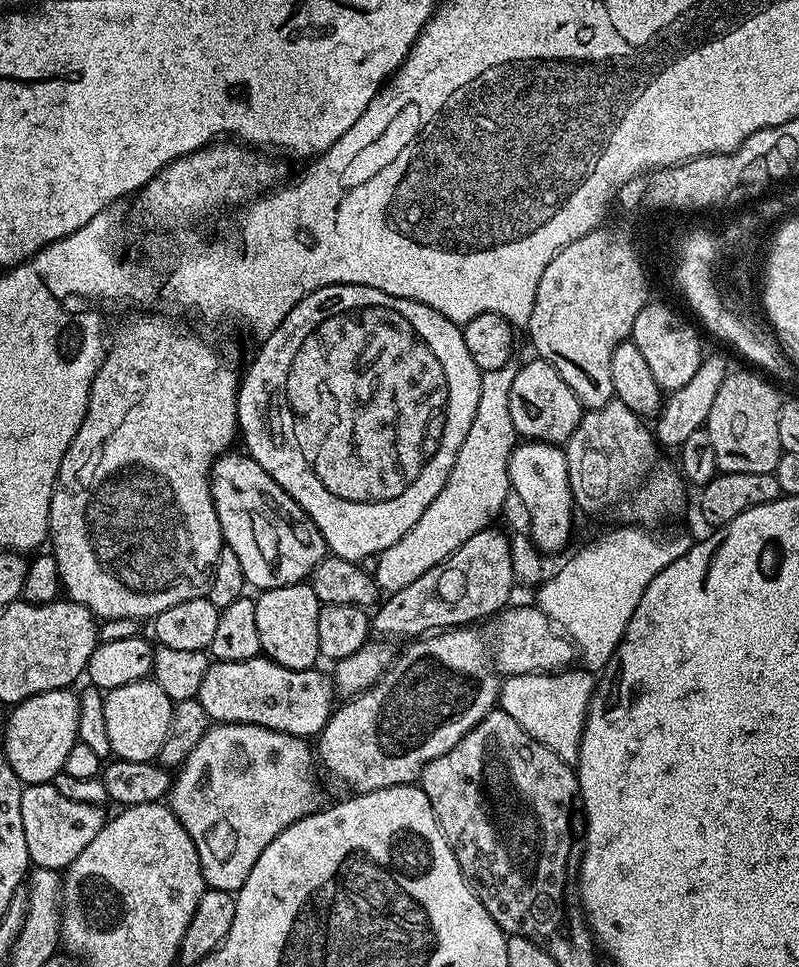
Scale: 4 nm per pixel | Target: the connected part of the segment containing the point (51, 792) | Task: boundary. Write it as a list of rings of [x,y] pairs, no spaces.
[[[51,782],[27,785],[22,794],[22,830],[26,834],[29,861],[38,868],[68,868],[98,838],[98,830],[106,822],[104,811],[103,807],[74,802],[74,798],[58,794]]]

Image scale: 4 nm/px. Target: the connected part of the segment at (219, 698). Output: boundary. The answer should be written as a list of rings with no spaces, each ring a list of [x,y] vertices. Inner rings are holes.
[[[263,654],[246,662],[217,660],[209,663],[198,699],[212,722],[257,724],[282,734],[316,738],[334,711],[331,675],[316,671],[315,667],[290,670]]]

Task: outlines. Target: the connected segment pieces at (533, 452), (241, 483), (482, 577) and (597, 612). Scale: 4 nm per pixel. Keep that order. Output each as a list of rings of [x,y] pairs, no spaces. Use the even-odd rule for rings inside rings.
[[[537,440],[517,443],[510,458],[510,482],[512,492],[520,499],[528,515],[527,535],[541,554],[560,552],[572,536],[572,512],[574,501],[570,490],[570,474],[566,466],[566,454],[559,444],[543,444]]]
[[[236,450],[225,452],[212,464],[208,485],[212,491],[214,510],[218,514],[224,544],[234,550],[234,555],[242,566],[245,581],[251,587],[253,584],[256,590],[281,588],[307,581],[314,566],[318,566],[318,562],[322,562],[329,555],[328,544],[322,538],[318,526],[314,526],[314,522],[305,516],[298,502],[294,502],[294,498],[290,498],[290,494],[286,494],[286,490],[282,490],[282,486],[278,486],[278,482],[274,482],[274,478],[270,478],[270,474],[266,474],[266,470],[262,470],[262,466],[258,466],[252,456],[239,456]]]
[[[489,526],[474,534],[474,538],[462,542],[462,546],[458,546],[458,550],[454,550],[454,554],[450,554],[439,568],[426,570],[426,574],[410,582],[410,586],[391,593],[375,609],[376,616],[374,612],[370,628],[380,638],[420,638],[433,630],[472,626],[477,623],[475,620],[495,617],[511,601],[508,599],[512,596],[512,584],[516,583],[512,541],[507,535],[504,537],[496,526]]]
[[[620,526],[617,532],[608,532],[597,540],[592,540],[581,552],[576,552],[560,568],[557,576],[552,576],[540,588],[535,603],[541,608],[553,625],[562,629],[563,635],[572,641],[578,649],[583,667],[589,670],[607,669],[608,659],[616,652],[624,631],[638,610],[638,602],[642,602],[642,594],[646,594],[646,586],[654,582],[654,578],[666,566],[670,566],[679,556],[685,556],[690,547],[690,540],[684,536],[651,536],[644,526]]]

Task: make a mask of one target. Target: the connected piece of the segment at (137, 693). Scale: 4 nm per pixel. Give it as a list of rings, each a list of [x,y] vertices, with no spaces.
[[[155,680],[126,682],[126,686],[110,688],[104,692],[106,735],[110,738],[112,756],[130,762],[155,761],[166,742],[170,730],[174,702]]]

